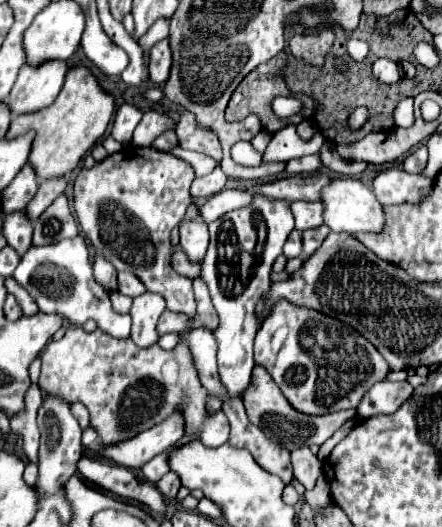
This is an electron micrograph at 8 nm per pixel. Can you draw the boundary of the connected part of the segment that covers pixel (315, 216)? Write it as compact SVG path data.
M291 202L297 230L309 230L323 224L323 206L321 202Z

